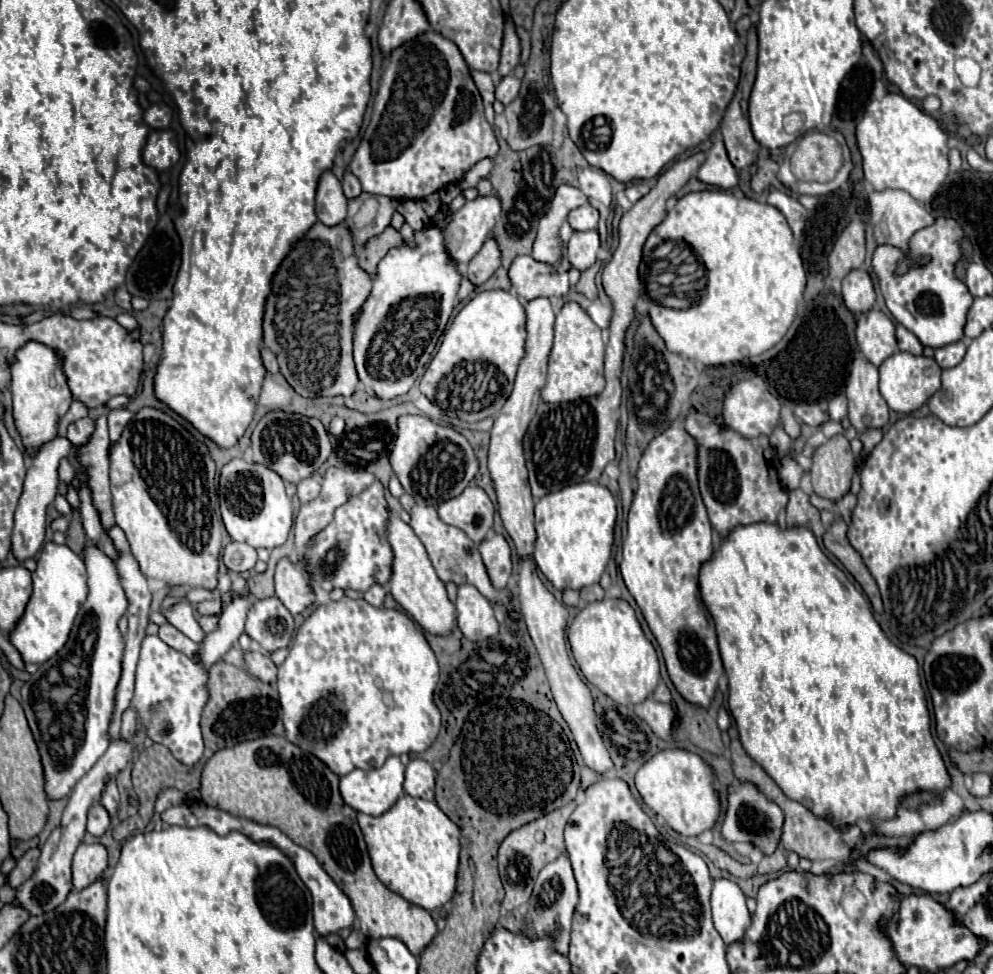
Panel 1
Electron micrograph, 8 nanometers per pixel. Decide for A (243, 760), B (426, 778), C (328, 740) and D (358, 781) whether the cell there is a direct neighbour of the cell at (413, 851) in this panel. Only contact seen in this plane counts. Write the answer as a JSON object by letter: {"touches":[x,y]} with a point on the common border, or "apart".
{"A":{"touches":[377,876]},"B":{"touches":[419,797]},"C":"apart","D":{"touches":[382,812]}}

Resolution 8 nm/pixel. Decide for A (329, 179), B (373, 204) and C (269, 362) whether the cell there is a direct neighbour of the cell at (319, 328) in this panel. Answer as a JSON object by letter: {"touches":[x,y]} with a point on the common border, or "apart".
{"A":{"touches":[329,225]},"B":{"touches":[351,234]},"C":{"touches":[274,355]}}

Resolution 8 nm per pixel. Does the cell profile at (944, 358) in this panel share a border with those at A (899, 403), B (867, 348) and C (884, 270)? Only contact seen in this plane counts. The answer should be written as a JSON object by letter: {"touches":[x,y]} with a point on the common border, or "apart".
{"A":{"touches":[937,363]},"B":"apart","C":{"touches":[948,344]}}

